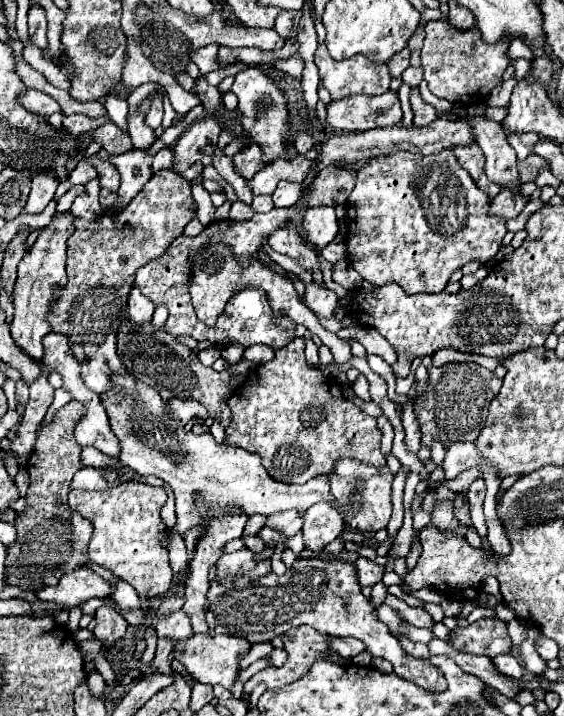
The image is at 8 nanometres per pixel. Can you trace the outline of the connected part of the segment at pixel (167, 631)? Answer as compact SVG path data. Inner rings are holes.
M179 610L179 612L171 614L169 618L161 620L155 626L155 630L157 630L157 638L169 638L173 642L173 652L171 654L177 654L177 650L175 650L177 644L181 640L185 640L185 636L191 636L193 634L191 624L189 624L189 618L185 616L183 610Z

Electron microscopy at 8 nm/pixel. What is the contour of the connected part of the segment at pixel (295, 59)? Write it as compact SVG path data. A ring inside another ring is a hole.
M299 53L294 54L287 60L278 60L275 62L274 66L292 77L301 80L304 64L301 56L299 56Z

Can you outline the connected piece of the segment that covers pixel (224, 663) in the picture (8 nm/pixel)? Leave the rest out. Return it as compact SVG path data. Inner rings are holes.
M193 634L189 640L179 644L179 650L183 652L179 660L185 664L187 672L193 674L197 682L203 684L221 684L223 688L231 690L237 682L237 676L241 672L241 660L249 654L251 644L249 640L237 640L237 636L209 636L209 634Z

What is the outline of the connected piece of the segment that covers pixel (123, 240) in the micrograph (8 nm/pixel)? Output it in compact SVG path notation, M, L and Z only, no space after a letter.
M159 170L143 186L143 190L123 208L123 212L117 214L117 218L75 218L75 232L67 240L67 284L53 288L49 324L53 332L67 336L69 346L81 366L81 378L85 386L89 386L97 394L111 392L113 372L117 372L119 376L125 376L127 372L121 358L117 356L117 334L127 314L127 300L133 288L135 272L147 262L161 258L171 246L171 242L183 234L187 222L195 218L195 210L189 208L189 204L195 204L191 196L191 184L173 170Z

